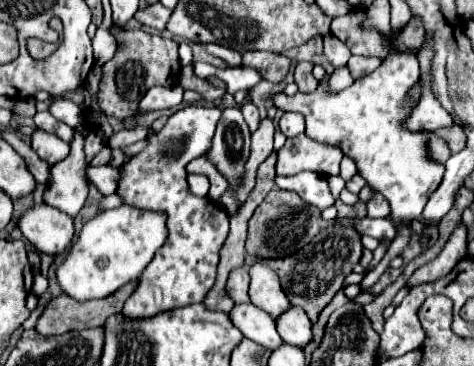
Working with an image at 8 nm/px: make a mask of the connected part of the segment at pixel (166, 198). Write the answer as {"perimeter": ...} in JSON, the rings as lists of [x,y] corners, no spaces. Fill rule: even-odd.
{"perimeter":[[[186,106],[172,114],[164,128],[148,138],[148,146],[126,160],[120,166],[120,180],[116,194],[122,198],[122,204],[128,204],[138,210],[154,210],[154,212],[164,212],[166,214],[166,226],[168,226],[168,238],[164,246],[154,254],[152,262],[146,266],[144,274],[138,278],[136,290],[130,294],[130,298],[124,302],[124,314],[130,318],[146,318],[164,310],[174,310],[184,304],[194,304],[202,302],[204,296],[210,292],[216,280],[216,268],[218,268],[218,254],[220,248],[228,236],[228,214],[222,210],[220,204],[210,198],[198,198],[190,192],[188,182],[186,182],[186,166],[190,160],[198,156],[206,156],[208,150],[212,148],[212,134],[216,130],[216,122],[220,120],[220,110],[216,106]]]}

